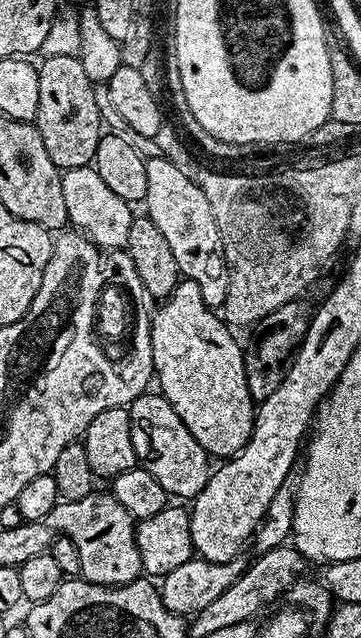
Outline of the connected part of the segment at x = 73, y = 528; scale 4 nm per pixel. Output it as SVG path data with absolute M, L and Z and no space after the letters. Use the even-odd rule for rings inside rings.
M94 491L77 501L61 500L50 511L48 521L60 521L59 532L78 547L79 576L95 585L125 585L141 576L139 551L136 546L134 518L114 499L111 492Z

